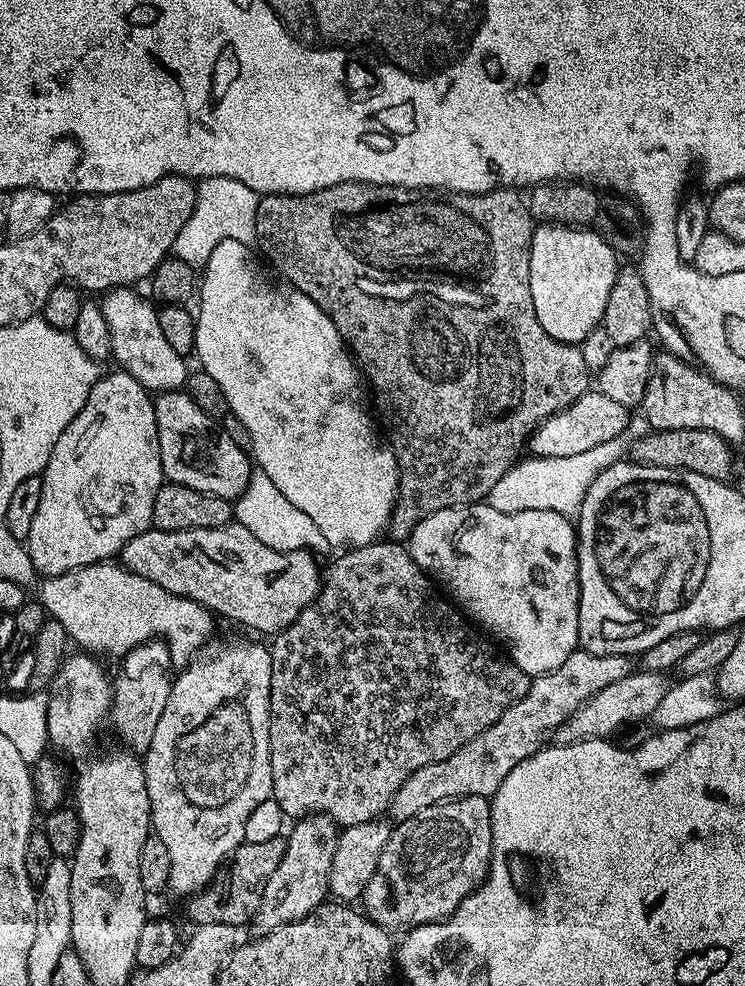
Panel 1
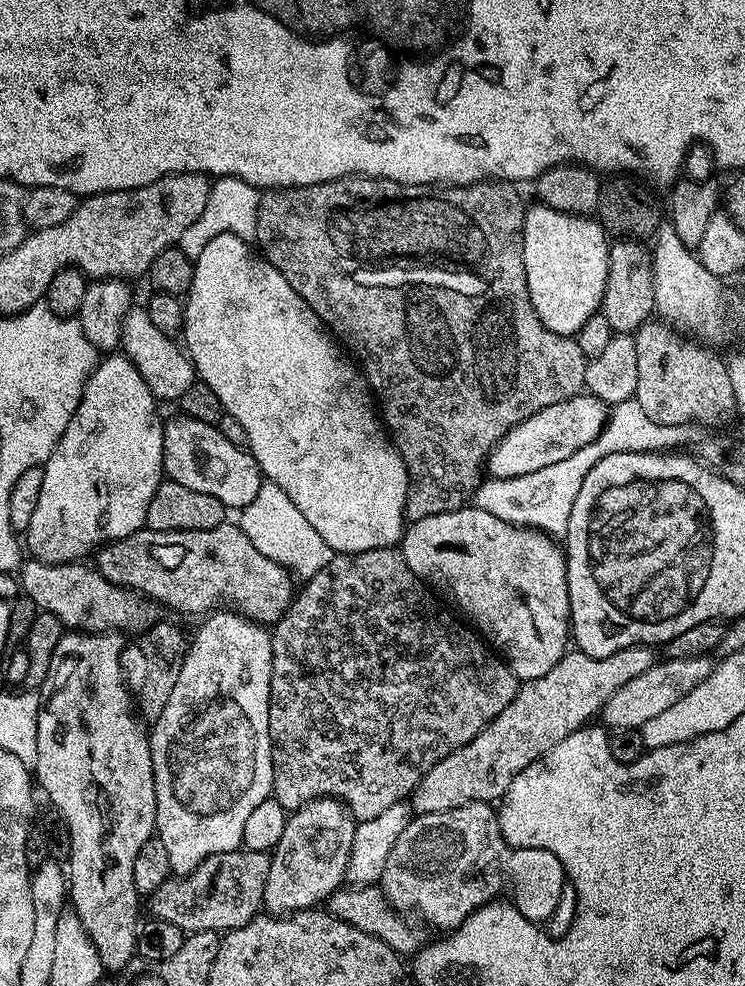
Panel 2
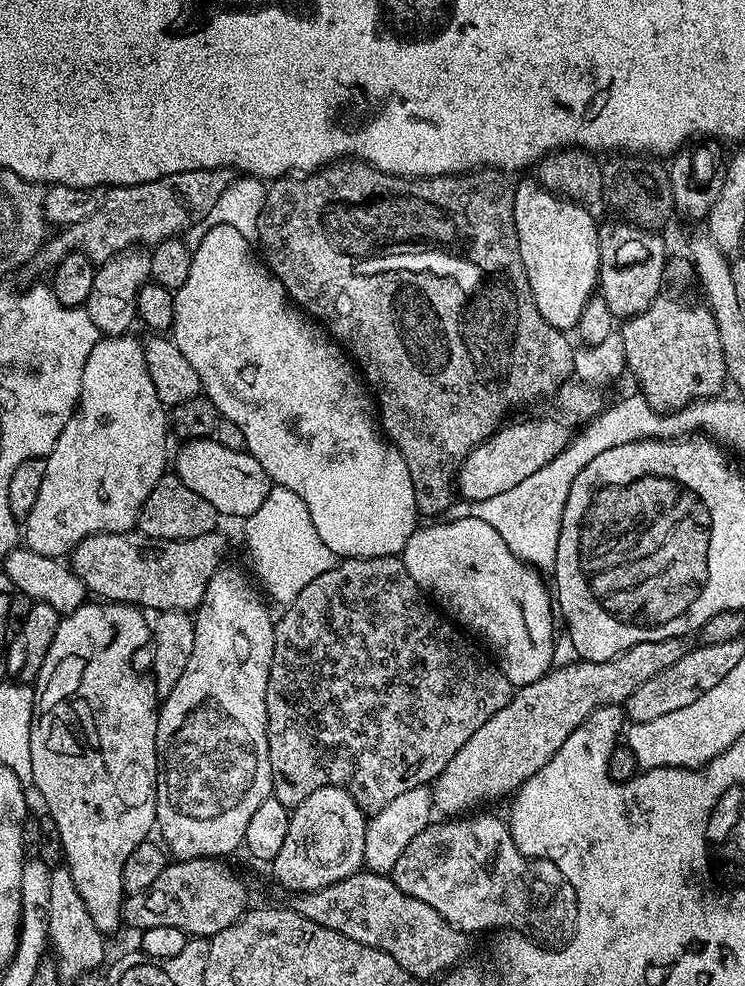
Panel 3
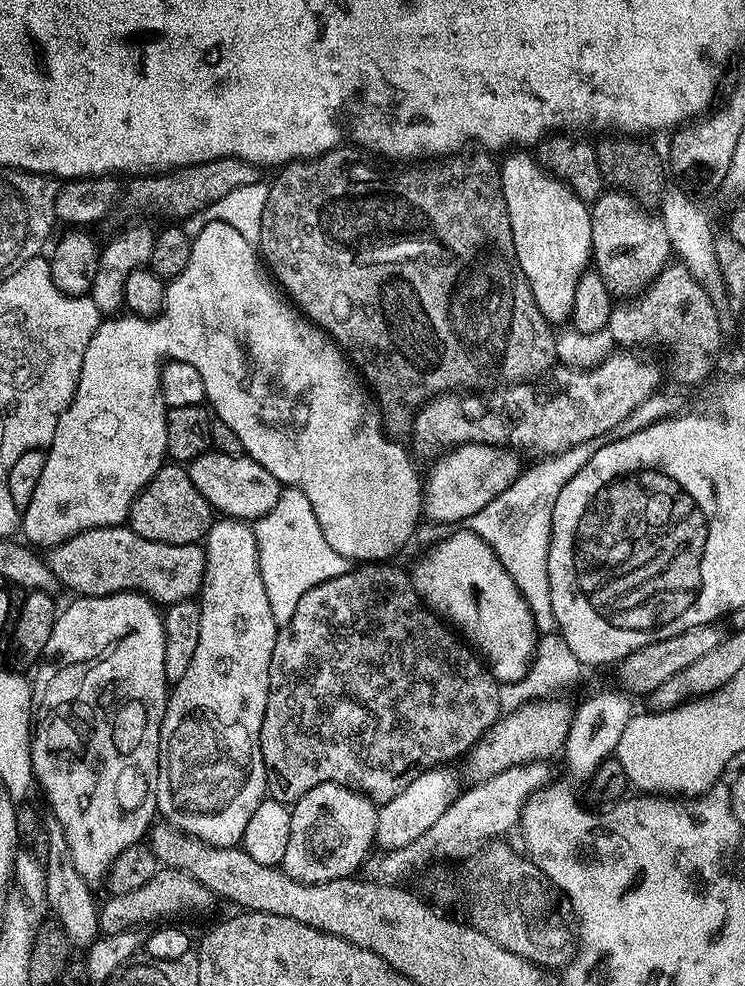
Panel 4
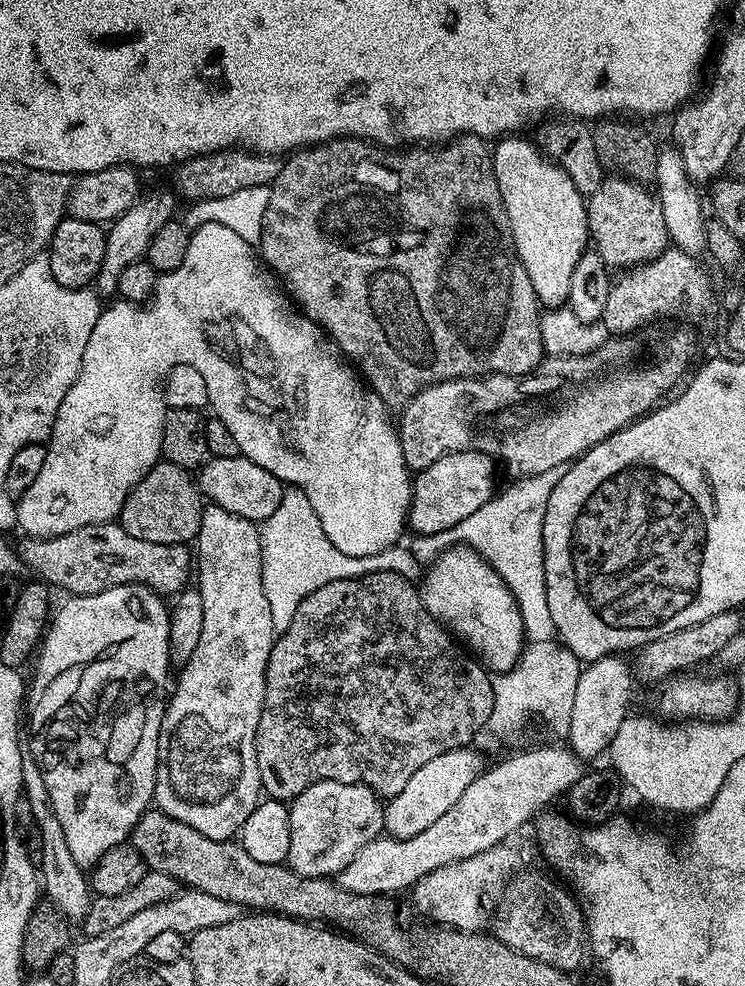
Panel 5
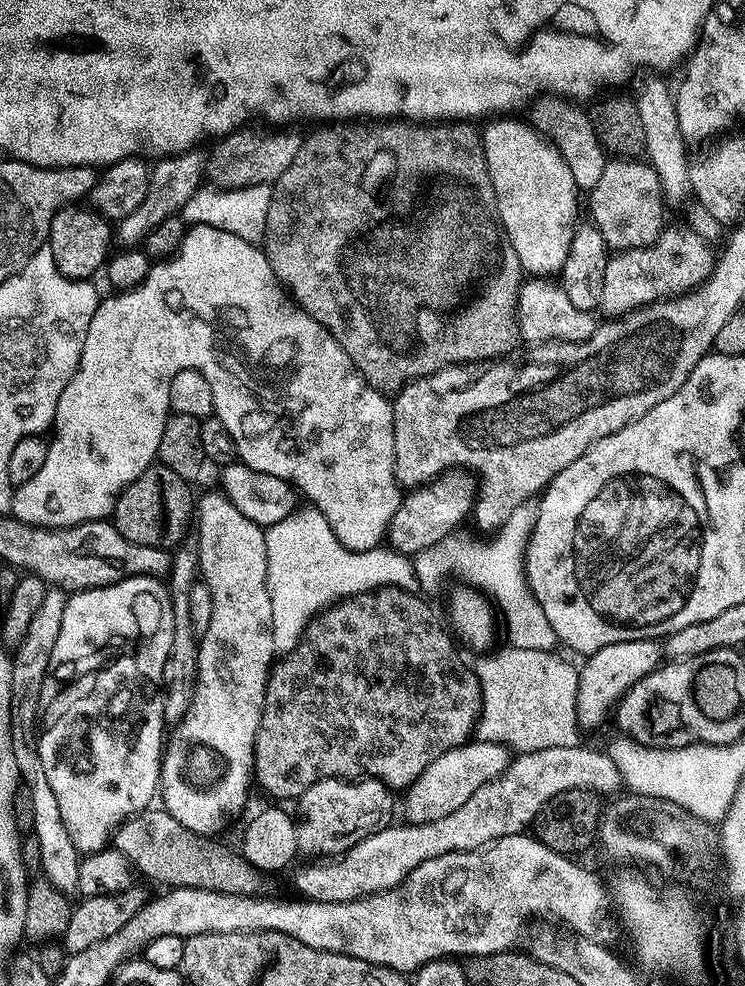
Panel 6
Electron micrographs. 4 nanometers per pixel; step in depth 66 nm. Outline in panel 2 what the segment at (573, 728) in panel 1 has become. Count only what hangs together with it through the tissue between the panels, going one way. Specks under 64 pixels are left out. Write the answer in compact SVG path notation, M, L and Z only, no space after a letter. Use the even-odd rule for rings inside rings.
M695 656L694 658L667 658L661 659L646 674L638 674L631 682L626 682L622 690L618 690L606 701L602 709L603 723L609 729L619 730L622 728L639 729L650 718L655 718L657 714L662 714L662 710L674 706L678 698L690 694L694 686L698 686L702 681L711 674L714 664L708 656Z

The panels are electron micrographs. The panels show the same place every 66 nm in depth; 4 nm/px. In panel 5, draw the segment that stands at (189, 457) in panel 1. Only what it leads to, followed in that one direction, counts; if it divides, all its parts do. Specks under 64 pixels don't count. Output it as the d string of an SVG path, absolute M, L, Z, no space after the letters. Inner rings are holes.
M242 455L234 458L212 456L205 460L198 469L198 487L211 503L253 522L263 522L270 518L270 514L278 510L278 502L282 502L286 491L283 480L270 474L270 470L262 470L262 466L250 462Z

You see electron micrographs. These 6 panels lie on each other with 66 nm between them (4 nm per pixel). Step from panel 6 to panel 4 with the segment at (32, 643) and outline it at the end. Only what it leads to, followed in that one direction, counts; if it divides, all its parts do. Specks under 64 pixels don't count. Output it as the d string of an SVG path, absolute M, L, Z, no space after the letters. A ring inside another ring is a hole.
M48 818L43 821L42 828L45 833L48 831L48 853L42 856L42 863L46 874L49 913L66 934L69 945L73 949L86 950L101 935L98 900L92 897L92 892L88 889L91 888L89 881L78 874L74 858L70 858L70 846L66 846L66 834L62 834L60 823L54 818Z

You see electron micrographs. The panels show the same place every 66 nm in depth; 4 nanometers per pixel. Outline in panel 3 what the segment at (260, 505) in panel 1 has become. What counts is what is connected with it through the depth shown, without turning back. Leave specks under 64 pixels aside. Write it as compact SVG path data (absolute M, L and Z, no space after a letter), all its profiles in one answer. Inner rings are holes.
M274 486L266 494L266 502L254 510L243 521L244 540L256 559L256 570L264 579L264 586L269 594L280 603L287 606L292 603L318 574L326 574L337 564L338 558L318 538L318 530L314 530L314 522L310 518L310 510L306 510L306 502L294 494L294 490Z

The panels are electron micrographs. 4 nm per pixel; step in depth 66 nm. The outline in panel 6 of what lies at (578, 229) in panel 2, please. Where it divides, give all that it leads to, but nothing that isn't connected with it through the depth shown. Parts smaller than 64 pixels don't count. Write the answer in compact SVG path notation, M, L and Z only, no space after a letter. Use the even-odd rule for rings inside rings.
M496 118L483 125L486 166L490 170L490 182L494 182L500 221L510 238L510 246L514 246L514 254L518 254L521 269L532 278L552 278L564 269L570 254L570 242L578 224L576 215L582 212L582 200L576 197L578 189L574 174L570 174L570 166L566 166L556 147L549 144L531 124L516 119L520 118Z

